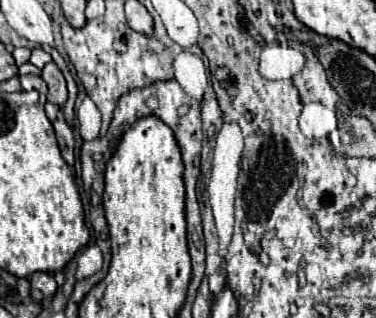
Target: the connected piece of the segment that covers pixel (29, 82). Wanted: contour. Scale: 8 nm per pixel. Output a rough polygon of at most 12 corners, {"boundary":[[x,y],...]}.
{"boundary":[[22,77],[22,89],[36,89],[42,105],[46,103],[48,87],[42,77]]}

